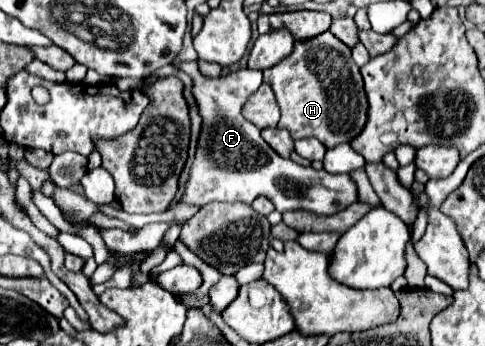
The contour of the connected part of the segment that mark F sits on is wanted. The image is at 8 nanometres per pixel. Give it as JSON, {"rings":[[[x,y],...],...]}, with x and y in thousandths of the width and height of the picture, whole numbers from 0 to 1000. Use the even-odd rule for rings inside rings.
{"rings":[[[384,179],[371,191],[384,214],[396,225],[396,272],[408,306],[408,329],[416,335],[416,376],[408,393],[408,428],[400,451],[400,474],[392,486],[375,578],[371,590],[396,590],[396,595],[421,595],[429,584],[503,584],[520,590],[524,572],[544,566],[553,572],[573,613],[606,613],[606,607],[635,607],[656,624],[685,624],[689,613],[709,607],[726,584],[734,584],[734,532],[722,520],[718,503],[676,503],[672,491],[647,491],[643,480],[619,480],[602,462],[581,457],[569,445],[536,393],[536,376],[520,353],[511,353],[499,335],[499,306],[515,283],[528,254],[540,243],[540,208],[536,202],[515,202],[515,197],[495,197],[487,208],[474,208],[470,220],[449,220],[449,225],[429,225],[412,214],[404,179]]]}

